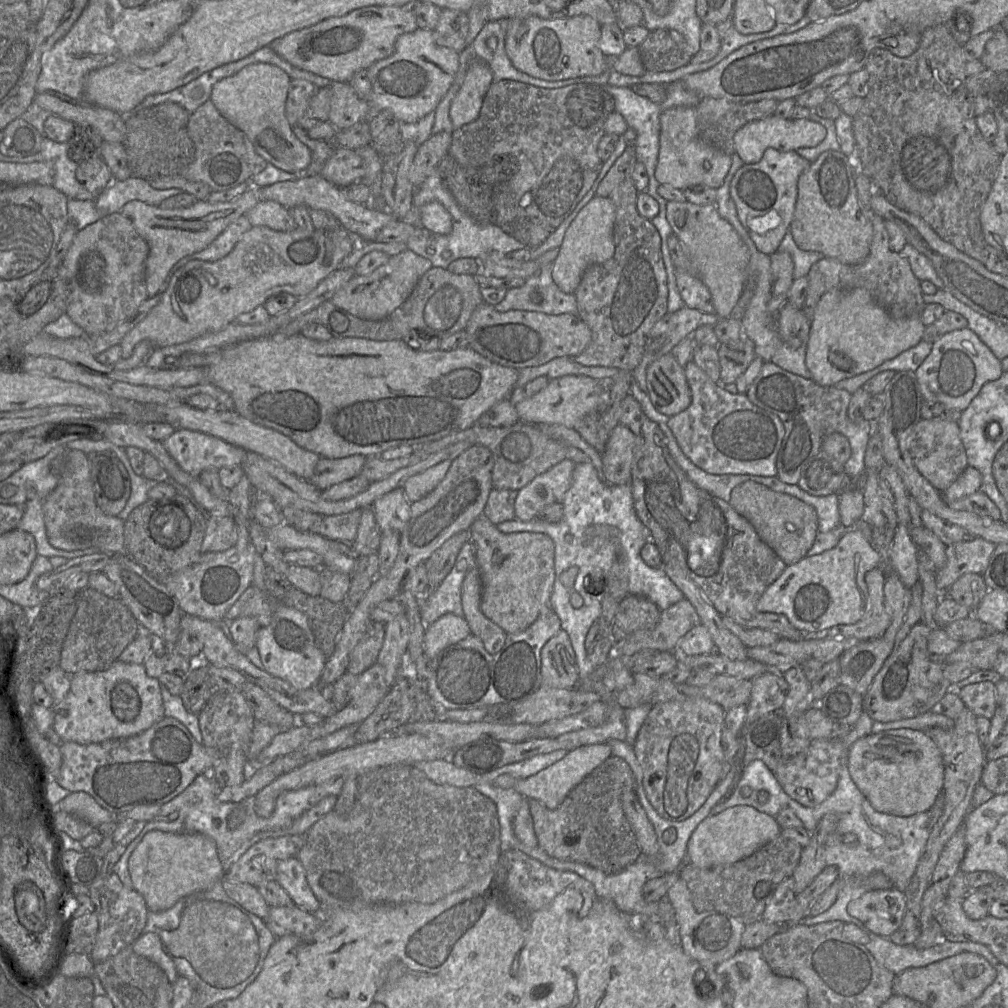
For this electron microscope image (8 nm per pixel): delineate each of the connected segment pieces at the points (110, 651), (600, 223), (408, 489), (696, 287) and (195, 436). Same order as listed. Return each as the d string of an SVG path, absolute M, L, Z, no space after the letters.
M90 587L79 593L76 613L64 640L59 666L69 675L108 668L142 632L131 611L118 599Z
M594 196L572 221L564 234L559 253L553 263L552 278L565 293L574 293L585 270L609 260L615 252L613 228L616 208L606 197Z
M444 460L428 469L410 476L403 485L405 496L410 503L430 493L445 477L452 460Z
M675 268L677 288L685 307L696 309L707 314L714 314L711 294L708 288L698 279L681 268Z
M183 428L175 429L162 443L184 471L197 477L206 469L241 465L247 452L218 437Z

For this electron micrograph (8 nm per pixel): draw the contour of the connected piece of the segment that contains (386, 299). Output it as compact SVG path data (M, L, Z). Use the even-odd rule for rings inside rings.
M409 249L391 256L387 263L364 276L354 276L330 299L338 308L366 320L378 321L388 317L410 296L421 277L432 267L430 260Z

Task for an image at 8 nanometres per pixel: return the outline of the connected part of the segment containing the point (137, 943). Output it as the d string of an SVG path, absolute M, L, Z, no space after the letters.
M142 933L132 944L133 951L155 964L157 964L173 983L178 978L178 973L172 957L164 948L163 942L157 933Z

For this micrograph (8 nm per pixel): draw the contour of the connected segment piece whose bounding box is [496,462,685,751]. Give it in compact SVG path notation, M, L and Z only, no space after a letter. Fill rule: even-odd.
M590 463L575 464L572 482L563 500L563 517L557 523L549 523L540 518L530 521L512 519L497 524L503 533L538 532L550 536L555 544L555 581L550 597L550 606L561 622L561 629L569 635L575 652L579 683L578 688L591 690L600 695L602 701L609 705L609 717L600 726L565 733L556 738L564 744L565 750L572 750L584 745L606 743L609 740L625 741L627 727L625 709L614 701L602 683L590 681L594 672L585 649L585 638L602 611L602 595L609 594L621 602L628 595L637 595L649 599L662 611L685 598L684 594L671 581L661 567L650 567L642 559L640 551L650 540L646 526L641 522L634 508L631 484L613 485L602 479L596 468ZM576 566L578 573L571 587L561 582L561 575L570 567ZM595 580L606 580L606 586L601 593L594 593ZM573 593L579 594L583 605L575 609L570 603Z

